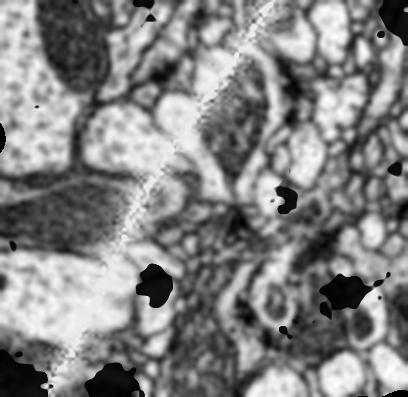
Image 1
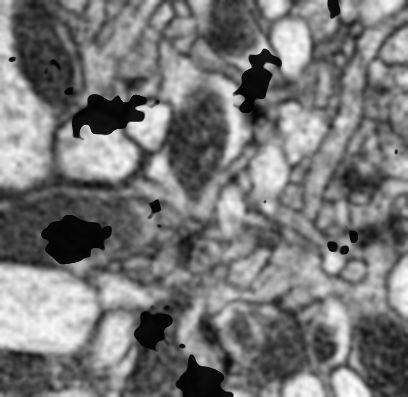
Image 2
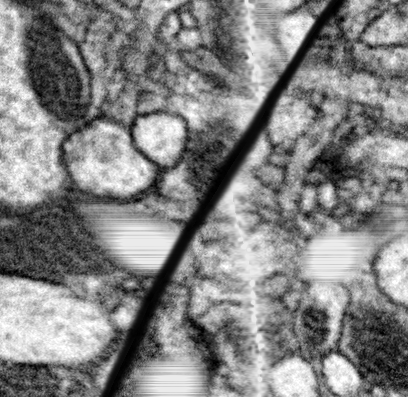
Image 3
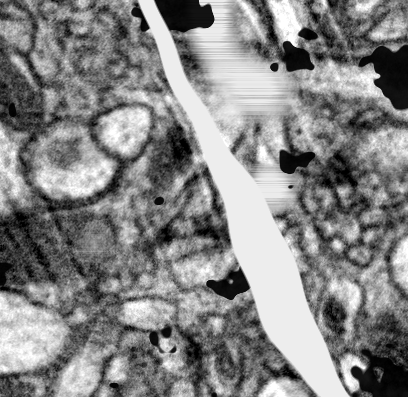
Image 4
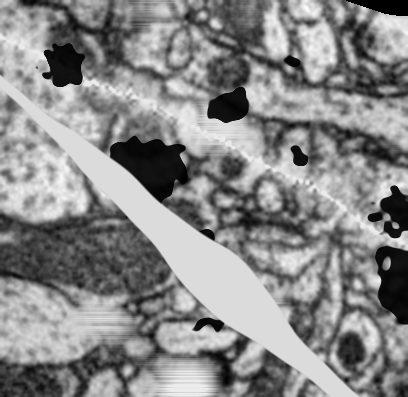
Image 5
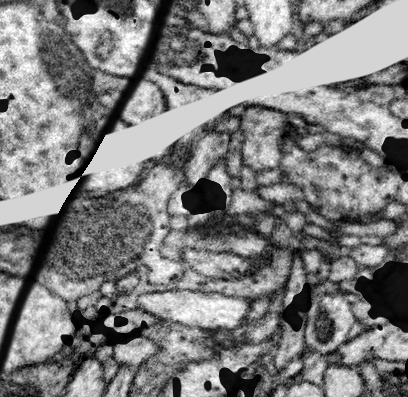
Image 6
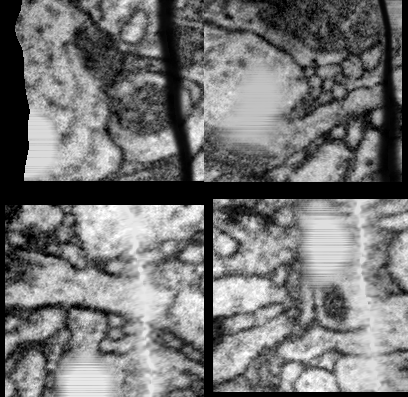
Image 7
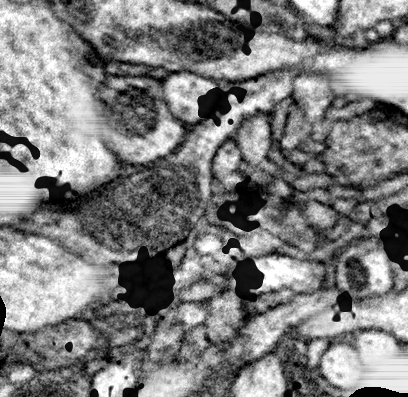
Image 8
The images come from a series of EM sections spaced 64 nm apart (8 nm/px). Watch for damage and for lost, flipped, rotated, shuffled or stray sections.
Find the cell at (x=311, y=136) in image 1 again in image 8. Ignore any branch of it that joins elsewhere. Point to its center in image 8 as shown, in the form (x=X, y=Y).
(x=313, y=92)

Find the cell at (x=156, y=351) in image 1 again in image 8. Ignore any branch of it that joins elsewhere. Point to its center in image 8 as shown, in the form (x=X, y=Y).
(x=192, y=315)

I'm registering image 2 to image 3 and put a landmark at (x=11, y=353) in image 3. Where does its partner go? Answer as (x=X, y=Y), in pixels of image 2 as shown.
(x=6, y=342)

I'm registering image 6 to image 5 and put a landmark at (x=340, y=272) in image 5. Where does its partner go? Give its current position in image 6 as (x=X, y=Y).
(x=306, y=266)

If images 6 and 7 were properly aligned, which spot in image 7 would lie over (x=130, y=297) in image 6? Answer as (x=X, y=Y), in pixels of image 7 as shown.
(x=374, y=70)

